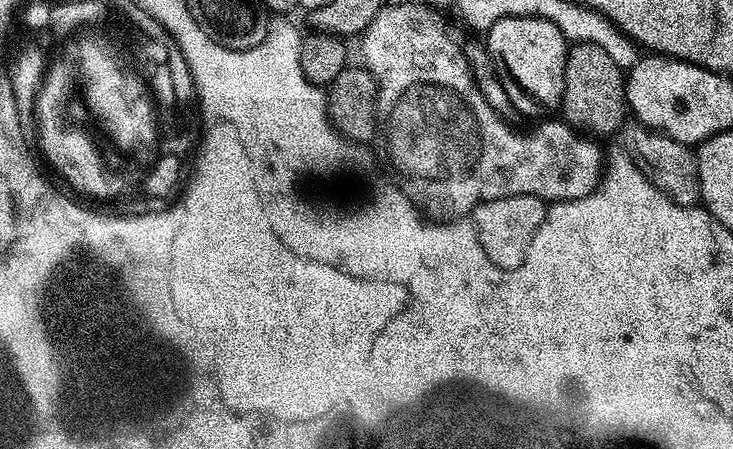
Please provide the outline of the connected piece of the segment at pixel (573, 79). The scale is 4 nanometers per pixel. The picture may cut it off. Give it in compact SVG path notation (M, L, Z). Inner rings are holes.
M573 43L568 49L566 58L566 70L564 71L564 98L562 101L563 119L571 124L577 132L587 134L592 138L600 136L612 136L621 131L626 123L626 101L624 99L624 82L626 76L622 71L617 57L607 52L604 46L593 44Z

